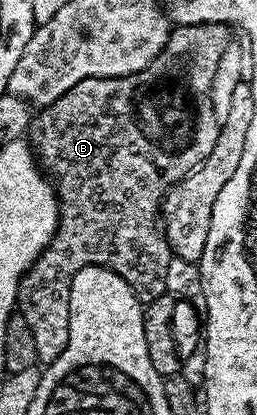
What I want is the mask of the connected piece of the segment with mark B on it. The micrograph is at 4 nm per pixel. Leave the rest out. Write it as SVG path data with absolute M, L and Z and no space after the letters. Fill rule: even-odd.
M203 22L193 26L177 25L169 34L160 55L146 68L121 78L82 80L82 84L74 84L74 88L70 88L70 92L58 96L58 100L54 100L37 113L40 114L37 118L35 115L31 119L30 145L39 165L54 179L56 196L60 200L60 218L56 223L56 232L51 235L46 249L40 251L40 257L29 268L28 273L20 279L20 287L16 293L18 313L24 317L26 324L30 324L30 332L34 332L34 348L38 348L38 359L41 363L47 364L58 360L58 356L62 356L62 352L66 348L70 336L70 284L83 266L105 266L115 274L120 274L122 280L126 280L126 284L130 284L130 288L144 304L153 302L158 296L166 293L166 268L170 268L170 260L174 255L172 249L168 247L167 238L161 233L162 203L168 191L176 183L185 178L197 166L200 166L202 160L206 160L206 156L210 156L210 151L214 149L214 144L218 140L221 119L216 117L212 107L212 85L214 84L214 72L218 72L218 60L222 60L222 52L226 52L228 43L233 41L234 34L231 32L233 33L223 22Z

